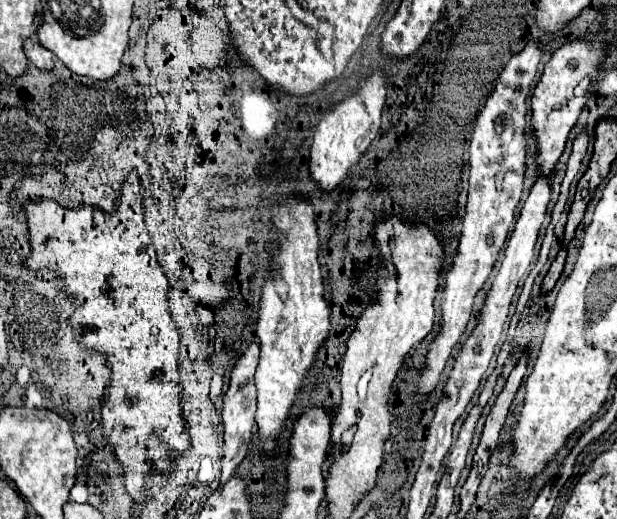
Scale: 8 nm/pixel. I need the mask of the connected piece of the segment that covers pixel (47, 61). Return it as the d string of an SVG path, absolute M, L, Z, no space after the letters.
M36 38L24 40L24 54L30 60L30 64L34 64L40 70L52 70L52 66L54 66L54 54L50 50L46 50Z

